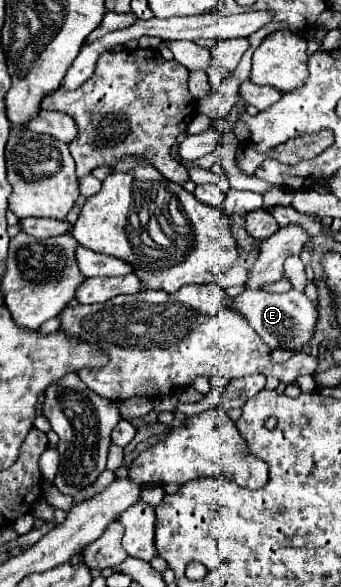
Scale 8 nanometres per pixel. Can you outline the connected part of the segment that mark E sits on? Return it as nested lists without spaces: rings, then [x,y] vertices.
[[[244,290],[240,296],[232,298],[230,306],[246,318],[246,322],[256,330],[256,334],[272,348],[284,348],[290,352],[300,352],[302,346],[312,342],[314,326],[318,322],[318,302],[310,300],[304,292],[288,290],[282,294],[270,294],[262,290]]]

